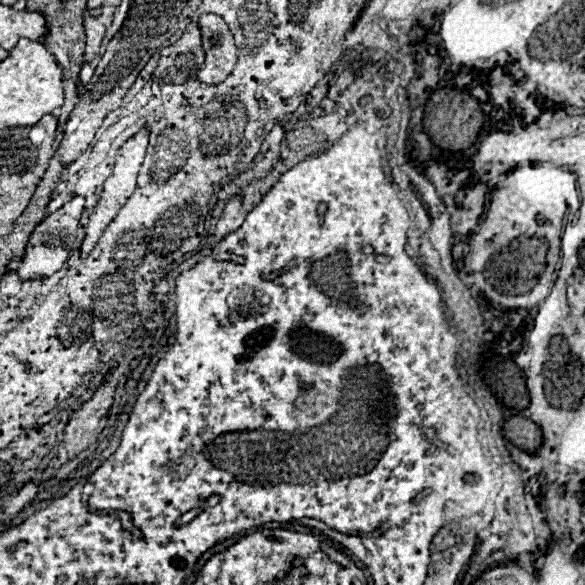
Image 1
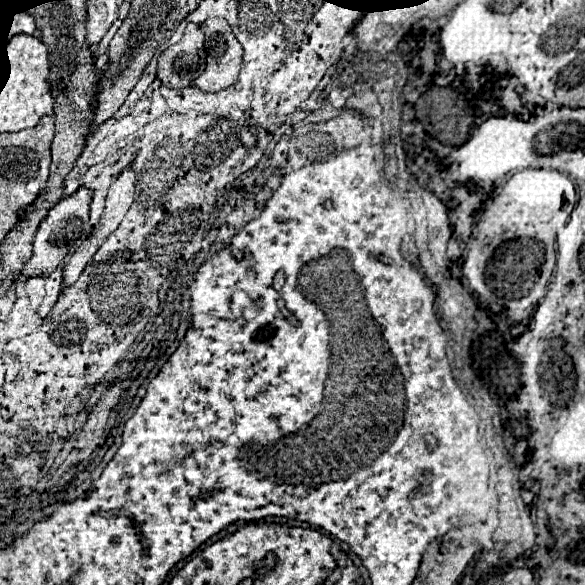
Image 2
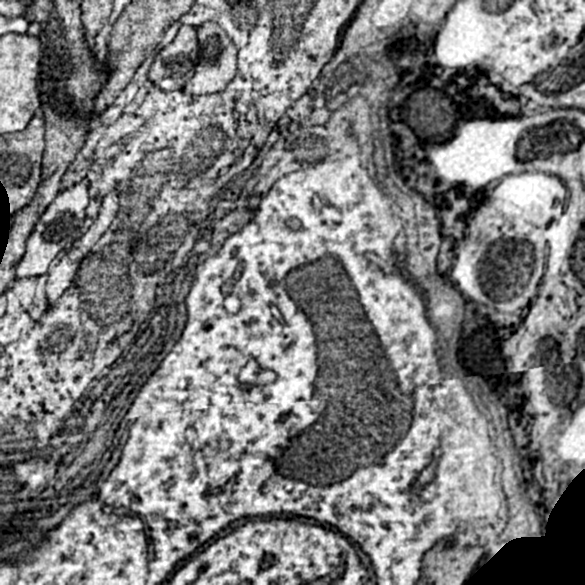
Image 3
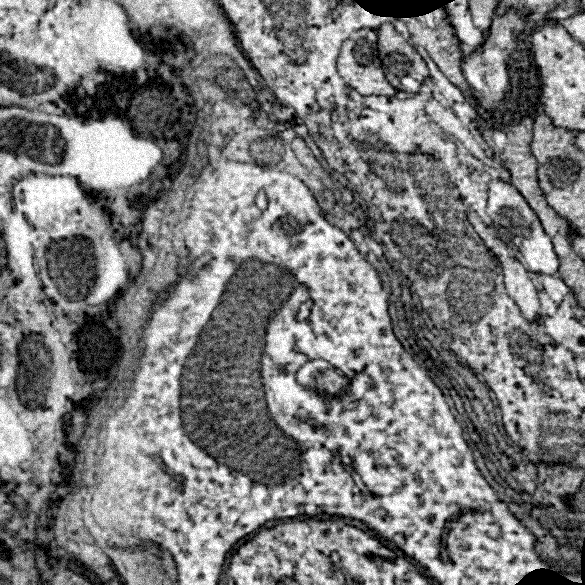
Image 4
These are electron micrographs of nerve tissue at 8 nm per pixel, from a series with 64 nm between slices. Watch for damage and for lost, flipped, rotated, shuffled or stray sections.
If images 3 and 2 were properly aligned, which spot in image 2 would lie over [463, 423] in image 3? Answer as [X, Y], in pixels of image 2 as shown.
[455, 424]

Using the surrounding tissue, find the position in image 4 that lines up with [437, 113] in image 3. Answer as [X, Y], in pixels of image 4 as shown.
[139, 112]

